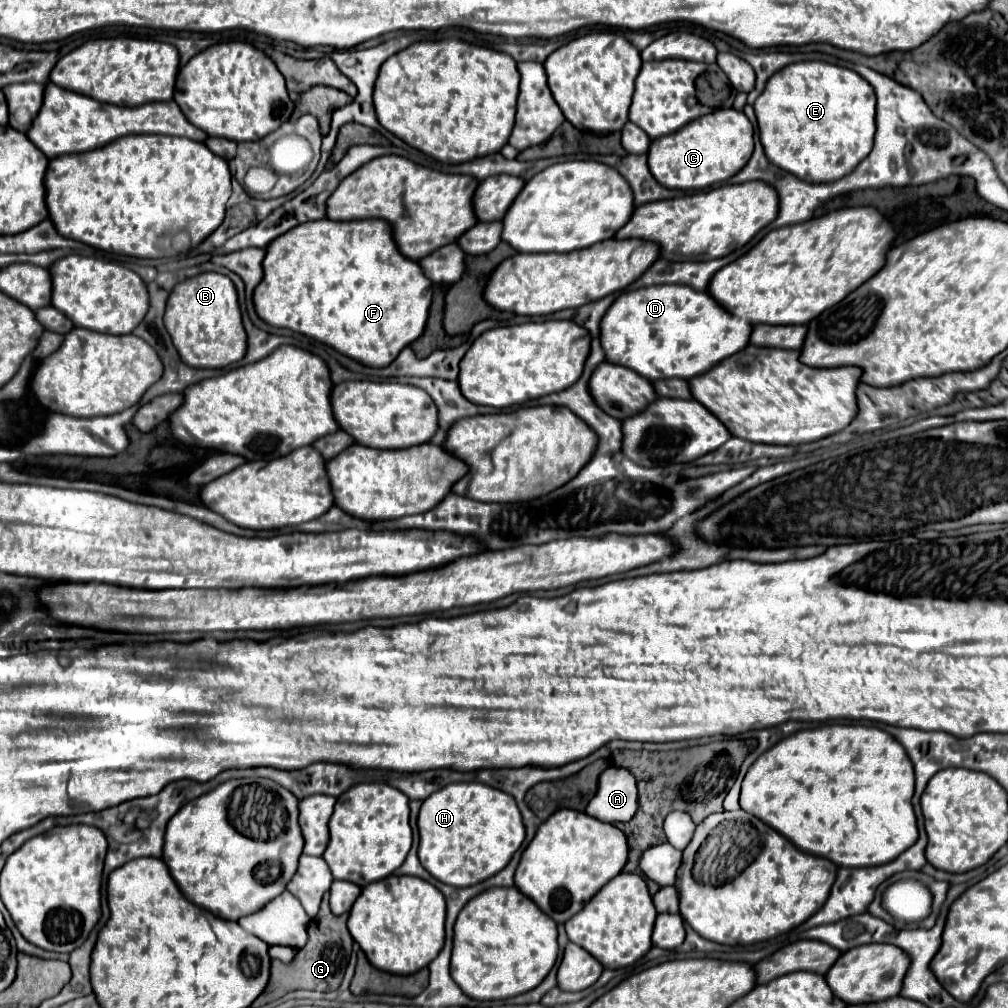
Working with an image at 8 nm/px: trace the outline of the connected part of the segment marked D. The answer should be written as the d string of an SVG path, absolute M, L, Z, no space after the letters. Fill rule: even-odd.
M661 284L661 286L623 292L611 304L601 322L601 346L605 350L607 362L627 366L649 380L661 380L661 378L689 380L743 350L749 344L751 330L753 326L747 320L729 314L707 292L697 292L691 286L681 286L681 284Z

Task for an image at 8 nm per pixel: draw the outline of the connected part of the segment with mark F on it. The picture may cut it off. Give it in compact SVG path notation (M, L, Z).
M323 218L323 220L315 220L315 222L307 222L307 224L301 224L297 226L295 230L289 230L285 234L281 234L281 238L275 238L269 246L267 246L267 256L263 260L263 280L259 282L257 290L253 292L253 302L255 302L255 310L259 314L261 320L265 320L267 324L271 326L277 326L277 328L289 328L293 332L301 332L309 338L315 338L335 350L339 350L341 354L365 364L365 366L373 366L373 368L383 368L383 366L389 366L397 354L409 346L411 342L415 342L421 334L423 334L423 328L425 328L425 322L427 322L427 312L429 312L429 306L431 306L431 282L429 278L425 276L425 272L421 270L419 262L415 260L409 260L405 258L395 240L393 240L393 228L389 228L387 222L383 220L351 220L351 222L335 222L335 220L329 220L329 218Z

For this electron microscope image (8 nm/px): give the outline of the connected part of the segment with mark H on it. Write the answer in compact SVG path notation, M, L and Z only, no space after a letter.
M449 784L431 794L419 812L419 860L443 884L473 886L501 872L525 840L521 812L509 794L485 784Z

